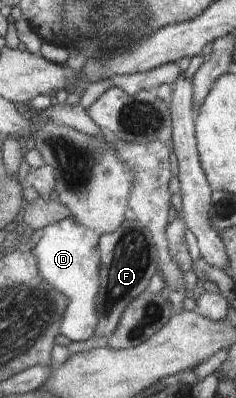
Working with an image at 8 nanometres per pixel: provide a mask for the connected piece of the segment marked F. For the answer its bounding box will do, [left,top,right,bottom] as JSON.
[92,218,160,337]

